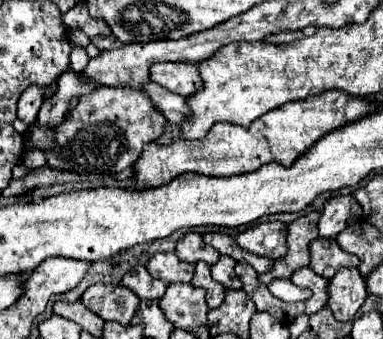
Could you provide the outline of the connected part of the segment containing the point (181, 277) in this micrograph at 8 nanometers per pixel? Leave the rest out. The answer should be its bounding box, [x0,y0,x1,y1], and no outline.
[147,253,195,283]

